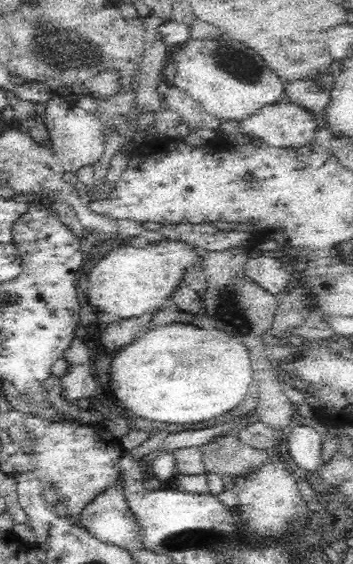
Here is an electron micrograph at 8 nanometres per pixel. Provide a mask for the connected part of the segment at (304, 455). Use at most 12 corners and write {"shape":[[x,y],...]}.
{"shape":[[293,423],[286,446],[294,463],[318,471],[321,434]]}

